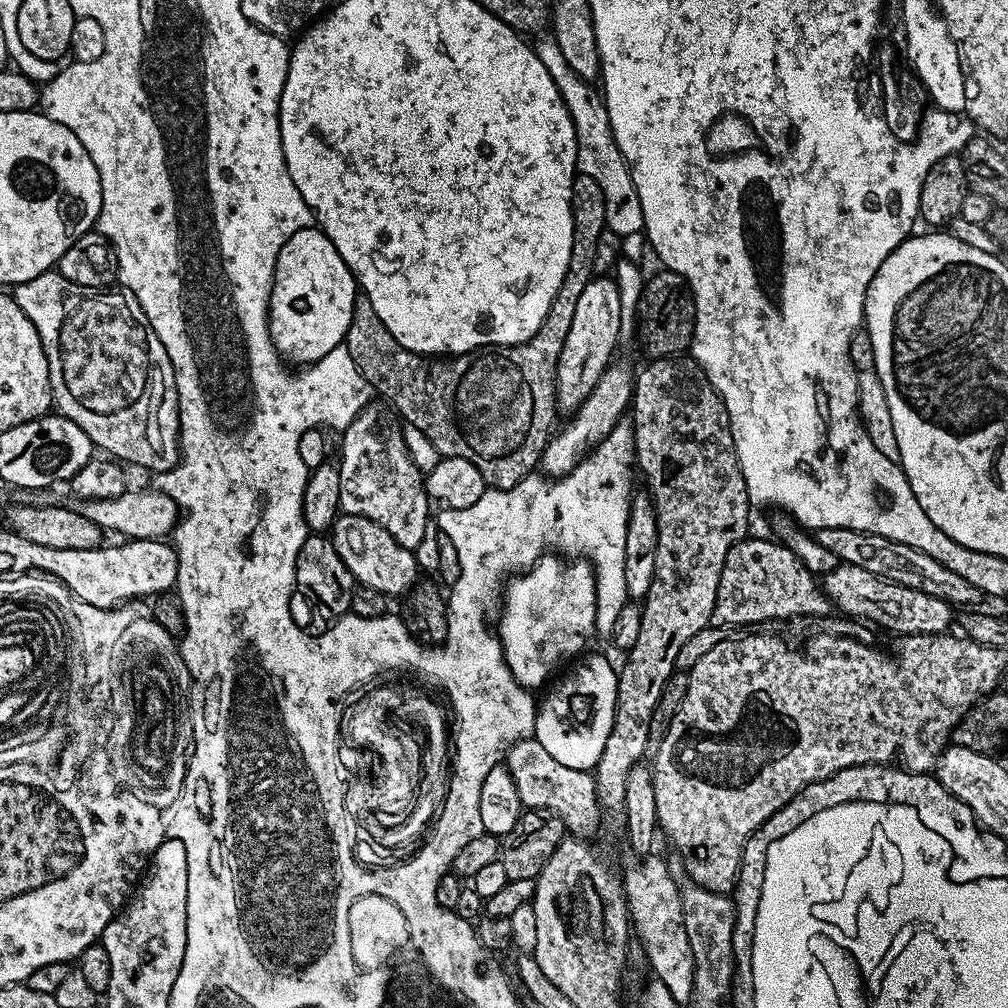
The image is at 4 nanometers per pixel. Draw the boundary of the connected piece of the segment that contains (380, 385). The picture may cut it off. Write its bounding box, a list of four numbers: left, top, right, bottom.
[344,174,606,489]

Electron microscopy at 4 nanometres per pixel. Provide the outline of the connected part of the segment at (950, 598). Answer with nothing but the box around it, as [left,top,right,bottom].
[812,527,984,608]

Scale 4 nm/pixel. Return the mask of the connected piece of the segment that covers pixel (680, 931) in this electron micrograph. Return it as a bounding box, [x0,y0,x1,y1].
[622,854,696,1006]

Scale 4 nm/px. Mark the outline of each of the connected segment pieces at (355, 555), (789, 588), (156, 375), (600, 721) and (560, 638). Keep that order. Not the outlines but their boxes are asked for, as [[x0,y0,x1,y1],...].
[[330,514,418,598],[711,539,830,626],[10,270,180,474],[534,656,618,772],[498,554,596,689]]

